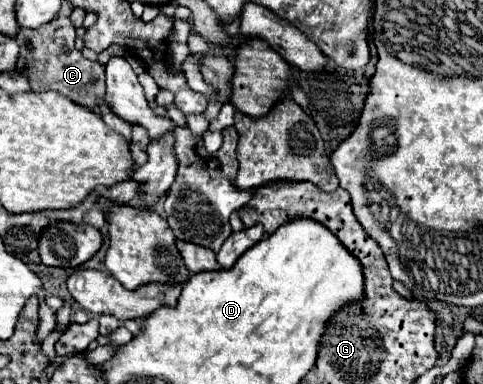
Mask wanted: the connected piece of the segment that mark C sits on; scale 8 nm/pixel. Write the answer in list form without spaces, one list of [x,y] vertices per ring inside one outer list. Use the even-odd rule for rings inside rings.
[[[57,16],[55,20],[29,30],[29,28],[19,28],[17,32],[17,42],[21,46],[19,50],[19,60],[17,60],[17,70],[21,76],[25,76],[31,84],[31,90],[43,92],[43,90],[55,90],[61,96],[95,110],[97,114],[99,104],[97,100],[105,100],[105,66],[99,64],[97,60],[85,58],[77,48],[75,48],[75,26],[67,16]]]

